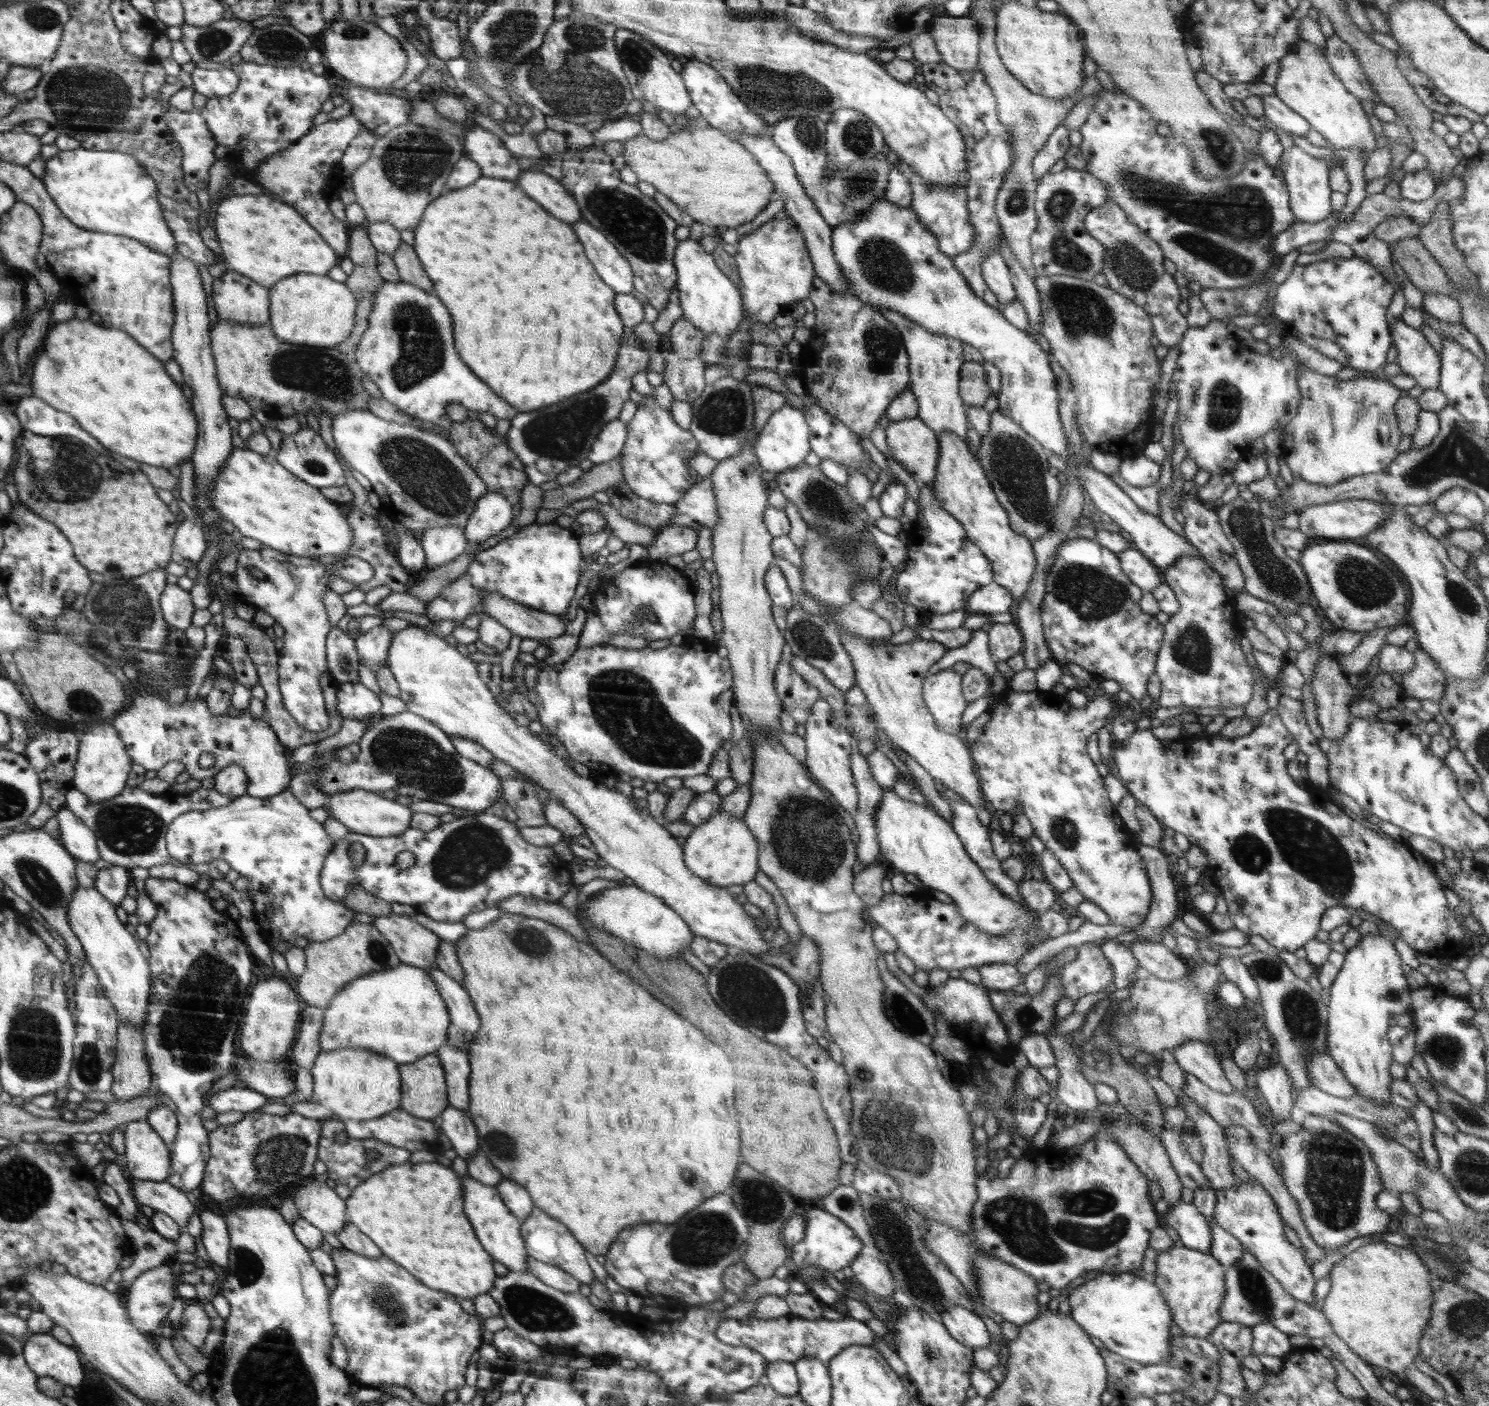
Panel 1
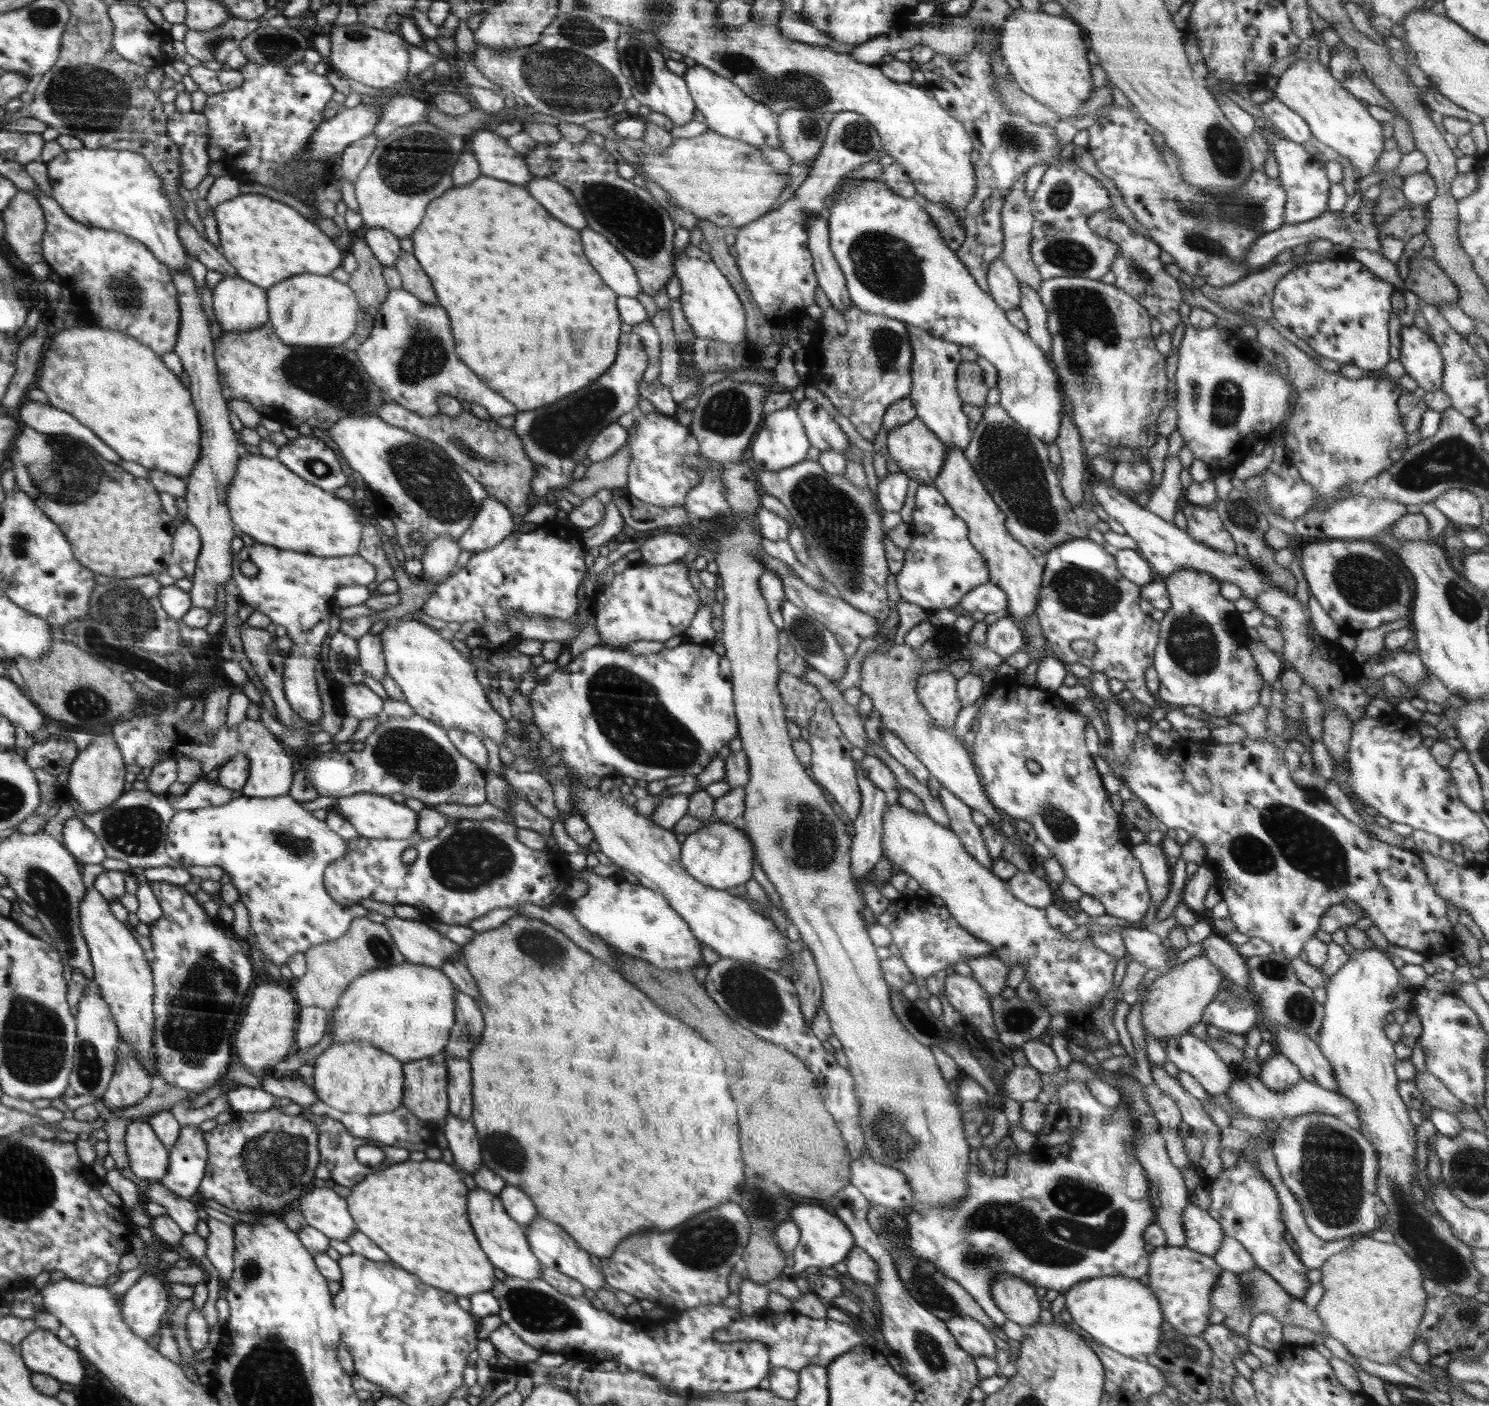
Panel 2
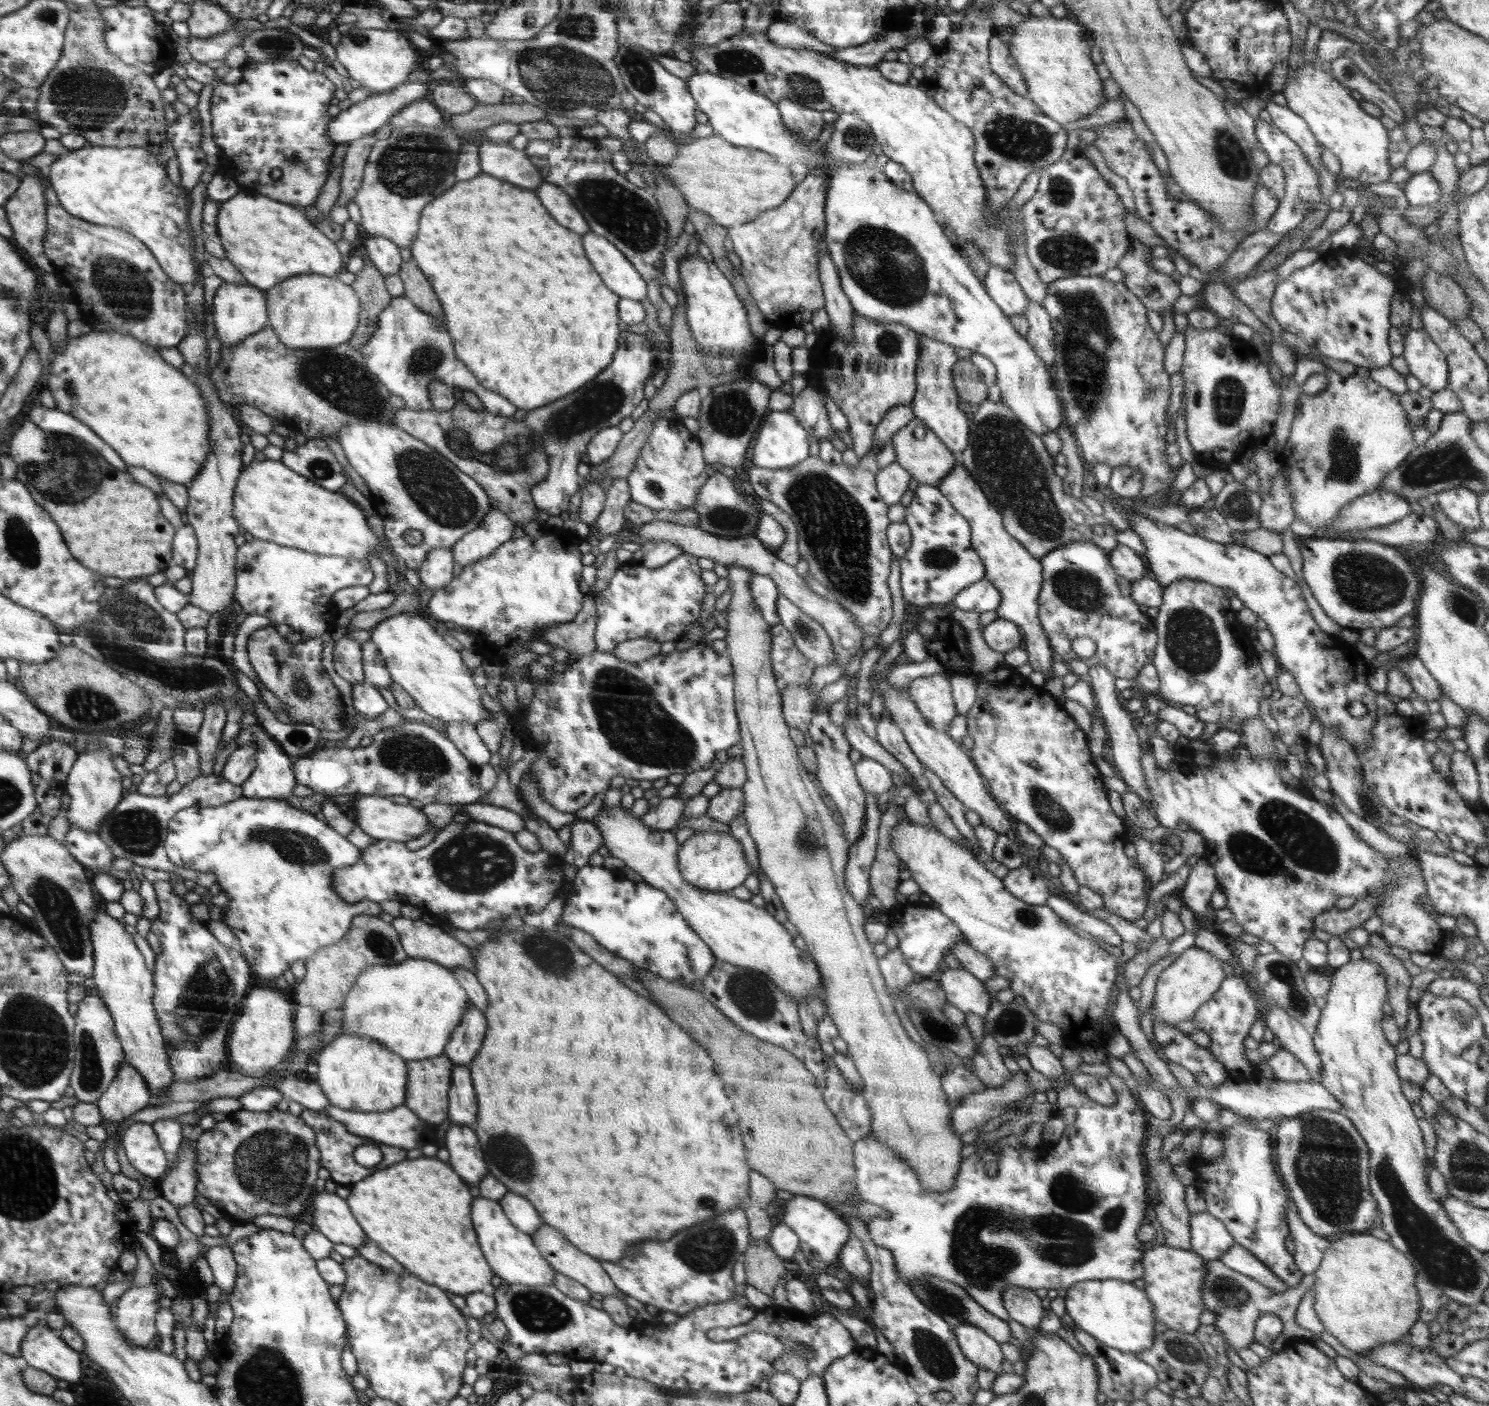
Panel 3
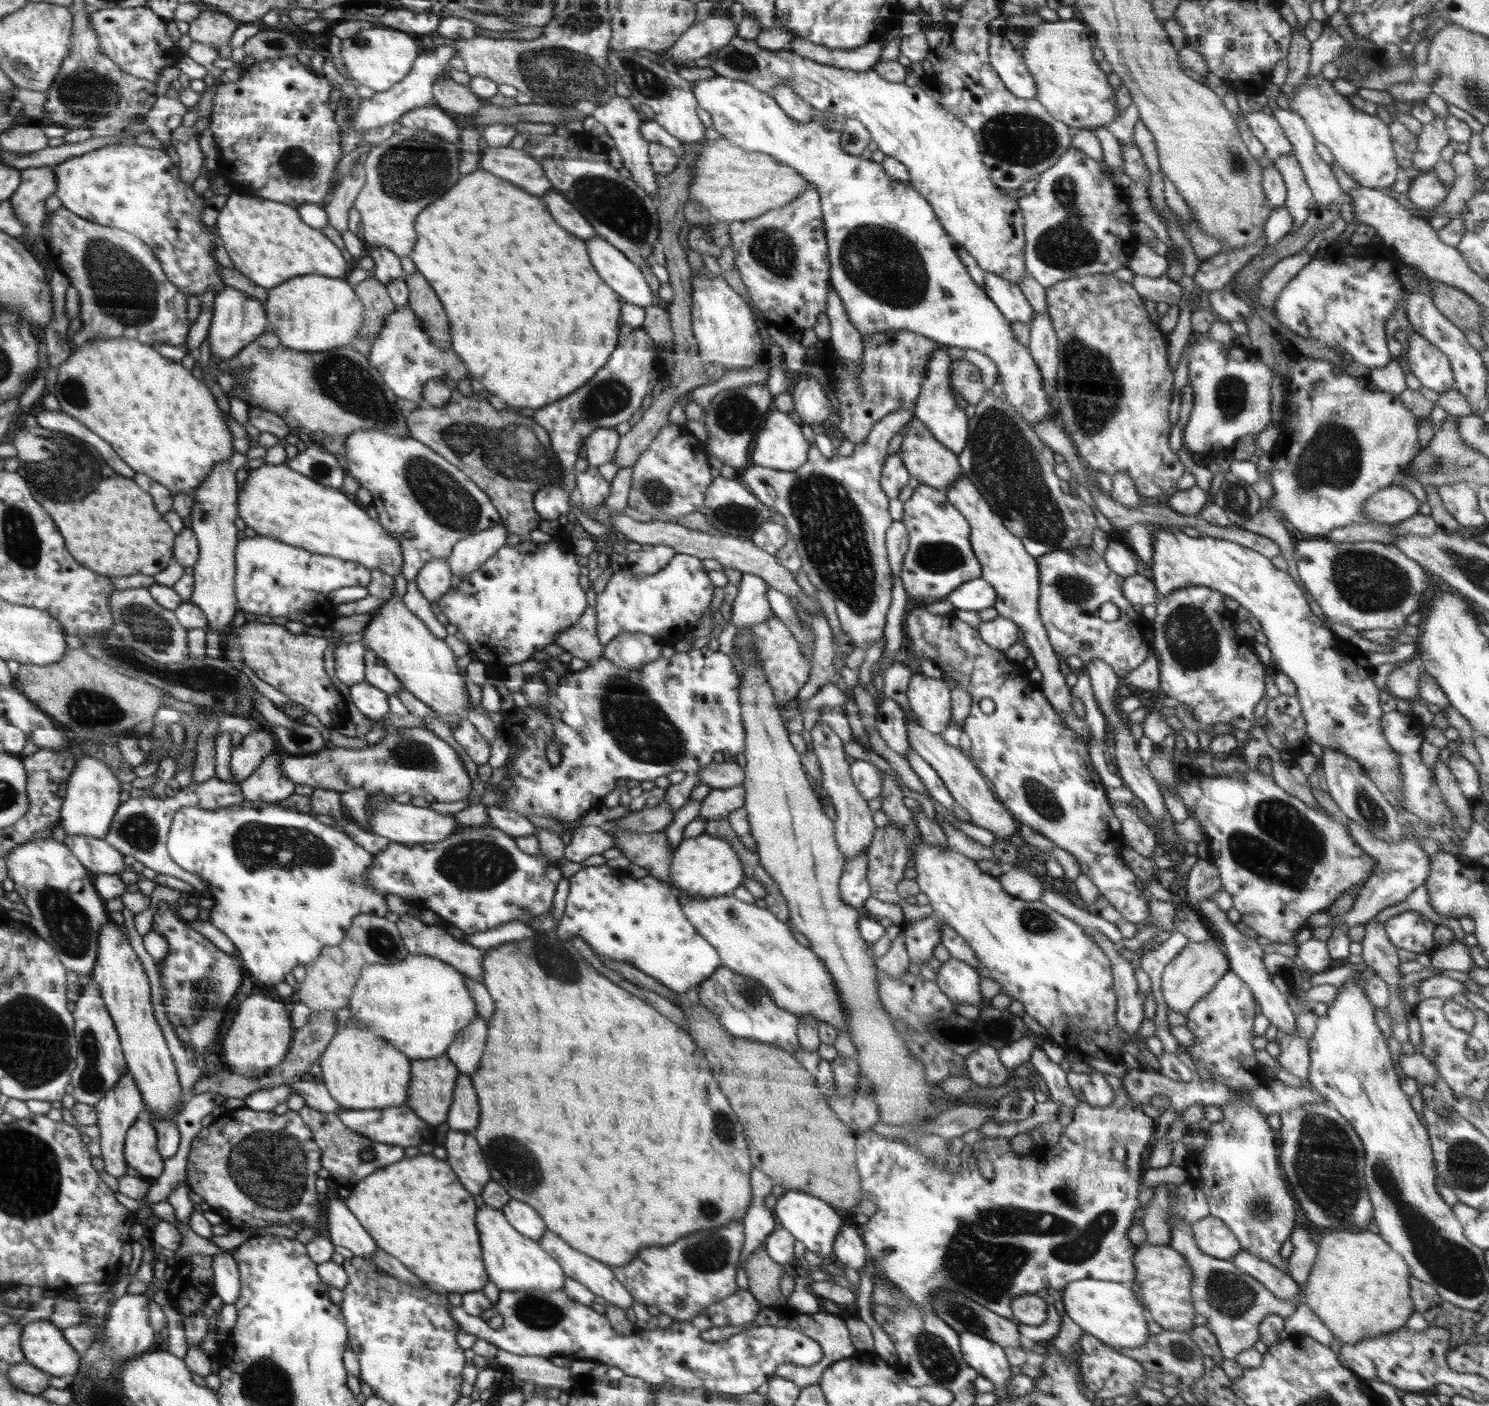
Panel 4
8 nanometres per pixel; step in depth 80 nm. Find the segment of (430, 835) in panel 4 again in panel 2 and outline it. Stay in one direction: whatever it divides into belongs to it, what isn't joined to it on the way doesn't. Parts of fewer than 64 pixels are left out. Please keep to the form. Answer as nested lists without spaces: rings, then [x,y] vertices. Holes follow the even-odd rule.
[[[358,792],[352,796],[337,797],[334,808],[349,820],[358,835],[366,838],[404,840],[417,832],[418,813],[405,803],[393,801],[391,797],[372,792]]]

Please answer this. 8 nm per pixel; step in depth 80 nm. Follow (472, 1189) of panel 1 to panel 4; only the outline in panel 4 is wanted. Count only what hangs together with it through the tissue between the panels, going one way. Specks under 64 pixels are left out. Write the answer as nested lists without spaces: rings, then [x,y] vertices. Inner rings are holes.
[[[482,1205],[476,1212],[476,1228],[482,1244],[484,1268],[490,1282],[501,1292],[510,1290],[552,1290],[565,1287],[565,1272],[561,1264],[544,1248],[530,1238],[518,1233],[501,1209]]]

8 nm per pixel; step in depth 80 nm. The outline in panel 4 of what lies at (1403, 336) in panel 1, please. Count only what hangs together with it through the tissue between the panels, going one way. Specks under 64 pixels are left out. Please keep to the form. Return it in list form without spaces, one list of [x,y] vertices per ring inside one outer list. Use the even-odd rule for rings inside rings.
[[[1410,331],[1408,343],[1406,344],[1407,360],[1411,373],[1418,378],[1421,386],[1426,386],[1434,392],[1446,392],[1455,384],[1454,373],[1448,357],[1439,348],[1436,348],[1429,340],[1423,336]]]

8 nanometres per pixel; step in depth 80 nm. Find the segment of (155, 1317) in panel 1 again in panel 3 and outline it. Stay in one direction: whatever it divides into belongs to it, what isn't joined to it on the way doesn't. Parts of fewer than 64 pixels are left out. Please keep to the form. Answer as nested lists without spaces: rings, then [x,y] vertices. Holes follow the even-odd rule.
[[[154,1282],[144,1287],[132,1287],[120,1296],[116,1308],[116,1325],[132,1344],[146,1347],[156,1336],[154,1316],[159,1312],[158,1292]]]

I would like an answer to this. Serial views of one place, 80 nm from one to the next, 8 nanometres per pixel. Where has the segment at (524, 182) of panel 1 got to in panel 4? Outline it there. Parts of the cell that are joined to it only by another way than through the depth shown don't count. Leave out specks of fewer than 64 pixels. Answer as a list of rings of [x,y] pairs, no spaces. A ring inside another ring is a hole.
[[[553,189],[552,196],[544,196],[544,200],[548,200],[548,208],[552,208],[552,216],[556,216],[556,220],[560,220],[560,224],[564,224],[564,228],[568,228],[568,232],[576,232],[576,236],[584,236],[584,240],[595,238],[597,232],[594,225],[575,208],[575,205],[567,199],[560,191]]]

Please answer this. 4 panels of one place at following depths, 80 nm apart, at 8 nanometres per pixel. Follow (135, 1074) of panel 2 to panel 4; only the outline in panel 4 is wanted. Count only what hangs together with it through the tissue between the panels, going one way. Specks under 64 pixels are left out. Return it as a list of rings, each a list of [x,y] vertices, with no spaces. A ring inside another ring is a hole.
[[[129,1071],[123,1076],[117,1083],[115,1088],[104,1096],[104,1099],[99,1104],[95,1105],[97,1112],[98,1128],[100,1128],[100,1146],[101,1146],[101,1158],[105,1162],[105,1171],[110,1176],[115,1176],[117,1179],[120,1176],[126,1174],[126,1162],[124,1162],[125,1146],[124,1136],[127,1136],[127,1132],[135,1124],[134,1120],[138,1118],[138,1114],[142,1110],[146,1110],[144,1105],[144,1096],[140,1093],[138,1084],[135,1083],[134,1076]]]

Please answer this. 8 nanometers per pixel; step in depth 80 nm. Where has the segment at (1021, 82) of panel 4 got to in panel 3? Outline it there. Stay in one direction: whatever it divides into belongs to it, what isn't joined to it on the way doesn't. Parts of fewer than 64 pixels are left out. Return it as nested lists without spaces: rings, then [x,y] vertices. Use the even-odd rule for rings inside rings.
[[[991,38],[990,40],[990,69],[995,72],[996,76],[1006,84],[1007,88],[1012,92],[1027,96],[1028,89],[1024,84],[1024,78],[1018,68],[1016,62],[1012,60],[1012,55],[1008,52],[1008,46],[999,38]]]

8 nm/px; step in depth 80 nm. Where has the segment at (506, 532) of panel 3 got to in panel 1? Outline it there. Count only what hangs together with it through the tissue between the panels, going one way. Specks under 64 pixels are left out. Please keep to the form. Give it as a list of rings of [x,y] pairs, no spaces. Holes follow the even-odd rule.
[[[490,492],[480,497],[475,512],[463,529],[464,537],[470,545],[480,544],[500,534],[514,518],[514,505],[499,493]]]

